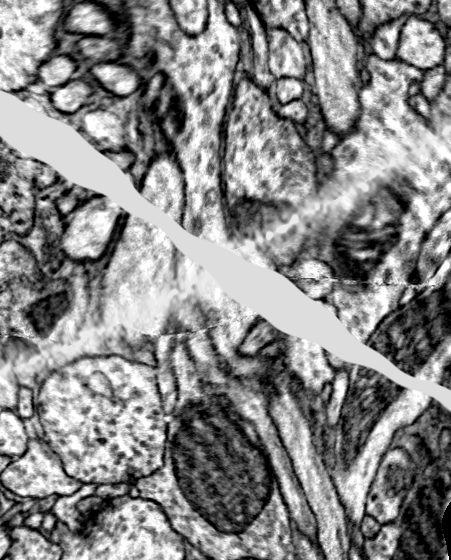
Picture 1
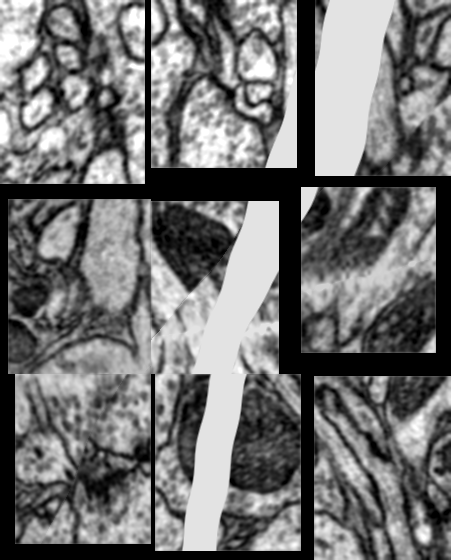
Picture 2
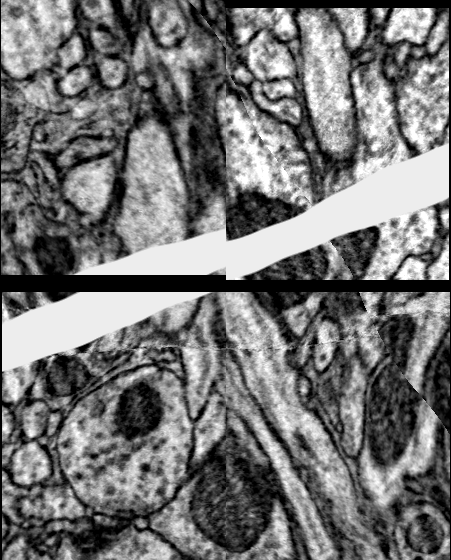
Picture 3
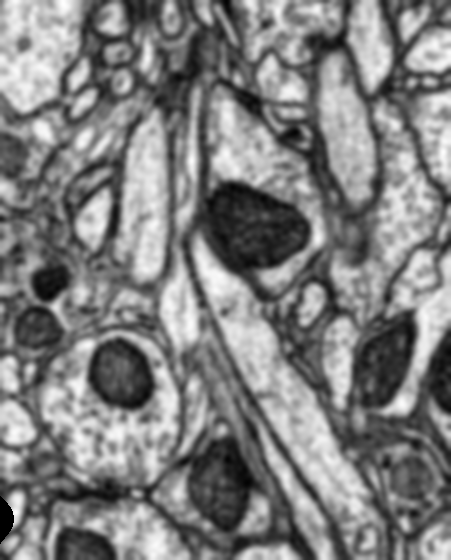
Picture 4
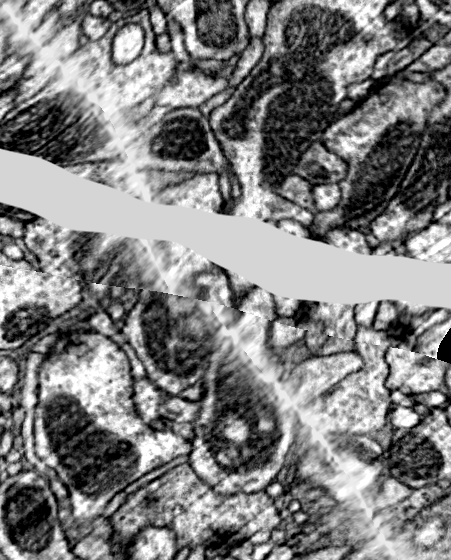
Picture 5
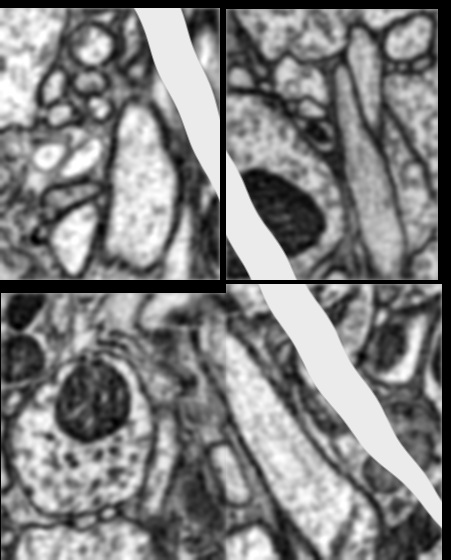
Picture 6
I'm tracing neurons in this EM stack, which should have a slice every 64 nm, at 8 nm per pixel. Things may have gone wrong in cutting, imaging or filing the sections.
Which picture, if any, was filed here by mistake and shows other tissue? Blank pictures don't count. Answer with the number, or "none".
5

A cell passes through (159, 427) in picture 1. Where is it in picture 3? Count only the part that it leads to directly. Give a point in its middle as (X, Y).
(127, 468)

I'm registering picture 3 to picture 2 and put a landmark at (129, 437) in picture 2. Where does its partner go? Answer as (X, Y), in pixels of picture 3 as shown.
(123, 500)

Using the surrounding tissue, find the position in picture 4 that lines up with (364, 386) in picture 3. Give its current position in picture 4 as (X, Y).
(351, 350)

